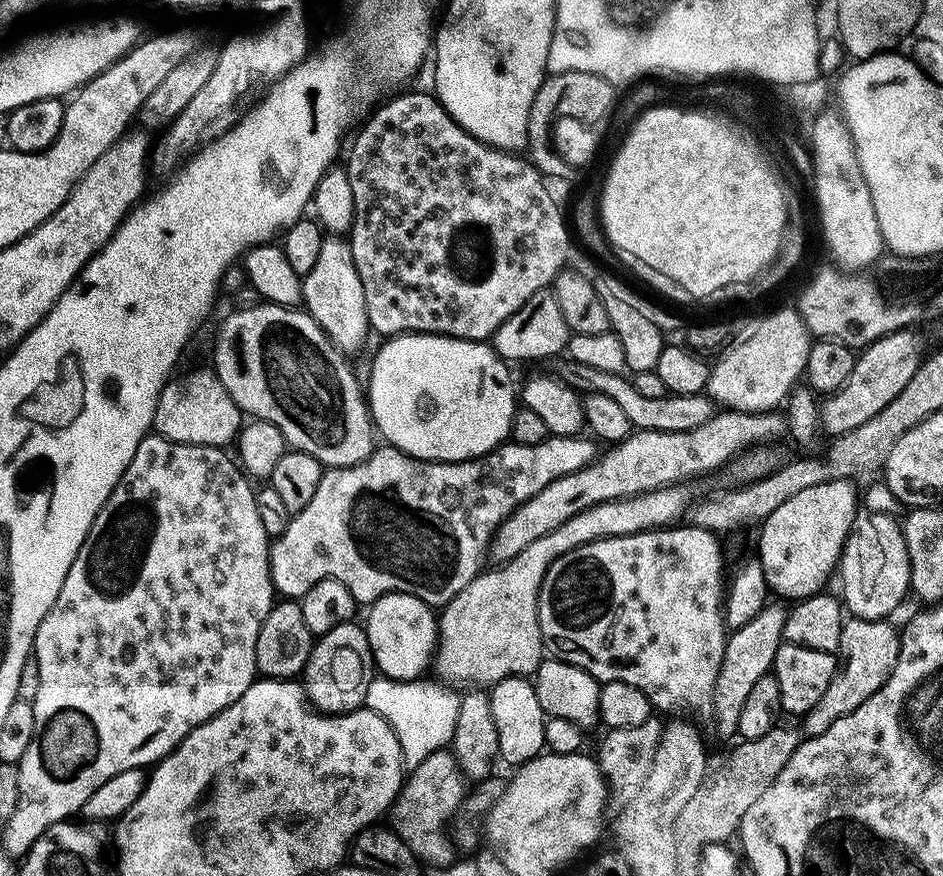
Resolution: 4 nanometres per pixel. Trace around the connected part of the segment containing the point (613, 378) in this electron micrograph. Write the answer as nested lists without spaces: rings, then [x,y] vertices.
[[[581,364],[575,365],[571,370],[573,371],[571,383],[581,393],[597,392],[604,394],[606,398],[614,398],[614,402],[618,402],[618,406],[622,406],[622,414],[626,414],[633,429],[641,432],[646,430],[662,430],[663,432],[694,430],[694,426],[702,426],[702,422],[706,422],[714,414],[713,401],[704,394],[698,396],[665,394],[658,398],[646,398],[646,394],[638,394],[638,390],[627,375],[606,370],[594,370],[592,366],[582,366]]]

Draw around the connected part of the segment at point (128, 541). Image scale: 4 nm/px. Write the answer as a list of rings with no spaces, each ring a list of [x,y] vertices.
[[[157,434],[144,436],[142,442],[138,442],[138,450],[134,450],[134,458],[130,458],[130,466],[126,466],[126,470],[122,474],[122,478],[114,486],[110,498],[106,498],[102,510],[98,510],[98,514],[94,518],[94,522],[90,526],[90,530],[86,534],[86,538],[82,542],[78,554],[74,558],[74,562],[62,582],[62,590],[58,590],[58,598],[54,602],[54,606],[46,614],[46,618],[42,618],[42,622],[36,628],[34,658],[38,662],[40,685],[38,686],[38,694],[30,702],[34,710],[34,738],[30,742],[30,746],[26,746],[26,754],[22,754],[18,767],[20,769],[20,788],[25,794],[35,819],[41,825],[56,824],[59,820],[64,820],[67,816],[74,815],[79,808],[81,811],[93,794],[103,784],[110,782],[118,774],[122,774],[131,768],[147,769],[149,766],[163,760],[165,756],[169,756],[192,733],[193,728],[206,723],[211,716],[218,714],[226,706],[233,704],[242,694],[246,694],[246,690],[252,685],[253,679],[257,675],[256,643],[258,642],[258,630],[262,626],[262,622],[266,622],[266,614],[270,614],[274,603],[272,575],[270,574],[270,566],[268,565],[270,535],[268,536],[268,528],[264,525],[263,518],[260,517],[260,508],[256,505],[256,496],[252,493],[251,486],[253,487],[253,485],[250,483],[249,477],[242,471],[239,463],[233,457],[231,460],[226,453],[228,452],[223,447],[216,447],[213,444],[183,444],[180,441],[170,441],[166,437]]]

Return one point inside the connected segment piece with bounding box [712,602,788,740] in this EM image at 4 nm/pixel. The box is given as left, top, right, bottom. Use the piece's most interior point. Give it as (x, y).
(750, 651)

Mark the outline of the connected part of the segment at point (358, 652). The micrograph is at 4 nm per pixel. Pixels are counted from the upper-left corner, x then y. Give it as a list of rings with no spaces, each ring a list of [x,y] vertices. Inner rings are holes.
[[[356,622],[334,626],[312,645],[312,653],[302,673],[307,703],[321,714],[352,712],[365,707],[367,691],[374,677],[368,633]],[[312,703],[312,704],[311,704]]]

